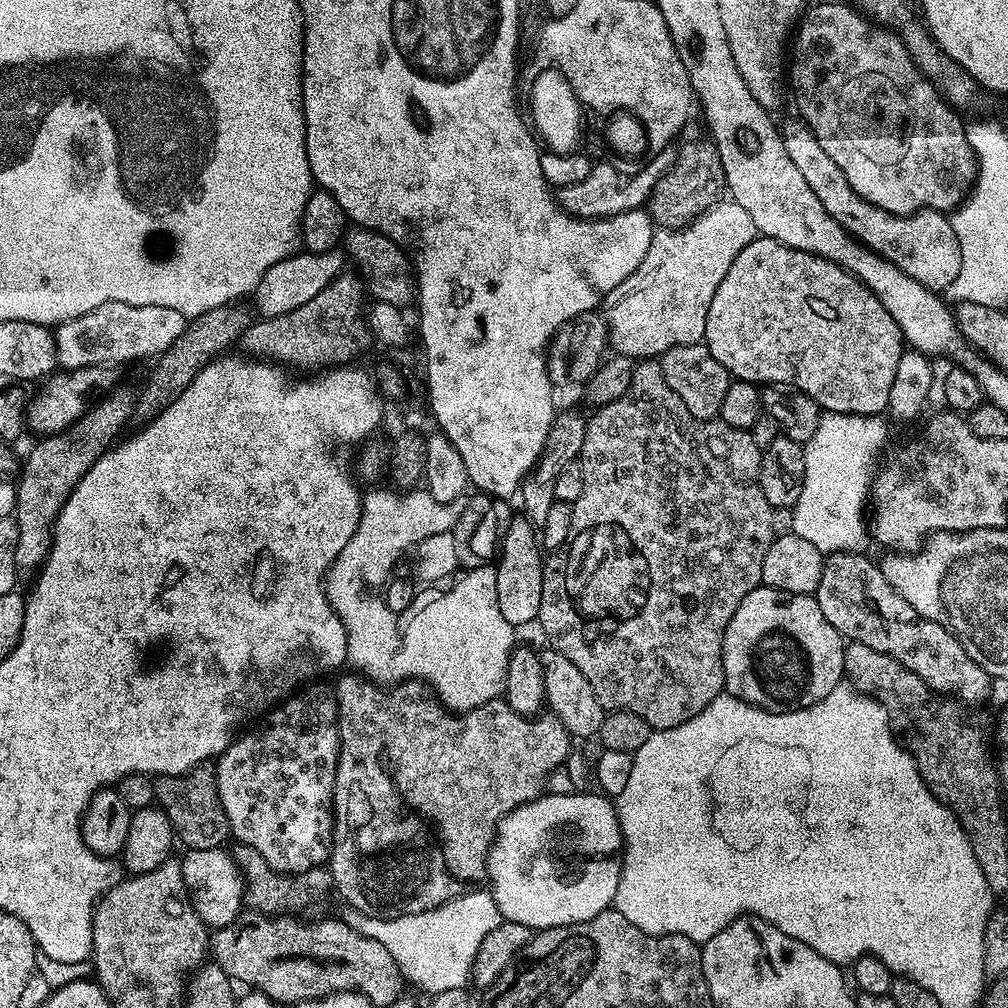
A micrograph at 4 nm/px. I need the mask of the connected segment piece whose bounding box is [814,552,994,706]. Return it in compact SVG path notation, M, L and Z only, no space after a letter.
M834 552L825 559L822 578L814 595L818 606L822 606L822 614L826 614L826 622L830 622L830 626L834 626L834 630L838 630L845 641L870 646L870 650L878 650L902 662L902 666L918 674L918 678L922 678L922 682L926 682L933 693L944 698L955 698L964 706L982 703L992 692L993 677L982 670L978 662L971 660L966 650L962 650L958 638L947 628L938 626L938 622L930 622L930 618L922 618L922 614L918 614L918 610L914 610L914 606L910 606L910 602L906 602L906 598L902 598L902 594L898 594L890 582L886 582L880 573L879 563L866 557L859 552Z

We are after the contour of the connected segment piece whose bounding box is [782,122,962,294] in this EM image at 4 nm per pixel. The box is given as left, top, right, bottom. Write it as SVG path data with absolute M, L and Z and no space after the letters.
M803 122L795 123L783 125L782 128L786 154L790 154L790 162L794 162L794 166L798 166L802 178L806 178L806 183L810 185L810 190L814 190L814 194L818 194L818 202L822 202L822 206L826 206L826 214L830 214L830 218L834 218L834 222L842 225L851 236L865 244L867 248L872 249L882 258L886 258L894 266L898 266L898 270L910 274L910 278L914 278L914 282L926 286L931 292L937 294L943 293L949 288L958 278L958 270L962 270L962 246L958 246L958 234L954 234L951 219L943 212L927 210L913 212L910 216L895 216L866 202L866 198L859 196L854 190L854 186L850 186L850 182L846 182L846 174L842 174L842 170L838 170L838 166L830 159L830 154L826 154L826 150L822 150L822 146L818 146L808 125Z

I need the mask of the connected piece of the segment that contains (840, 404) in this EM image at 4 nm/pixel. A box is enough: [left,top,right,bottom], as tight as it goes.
[702,235,906,416]

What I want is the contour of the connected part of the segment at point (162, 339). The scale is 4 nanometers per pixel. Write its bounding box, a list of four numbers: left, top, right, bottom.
[55,302,186,369]

